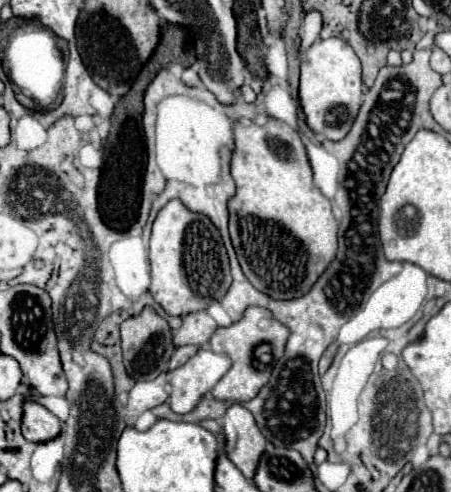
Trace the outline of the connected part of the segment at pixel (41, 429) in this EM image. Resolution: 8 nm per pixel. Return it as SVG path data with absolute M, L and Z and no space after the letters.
M23 397L23 437L27 441L49 441L61 433L61 423L59 419L43 405Z

